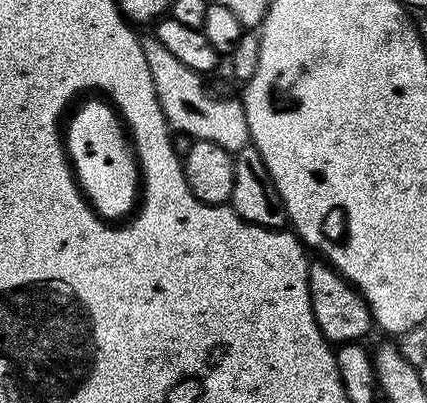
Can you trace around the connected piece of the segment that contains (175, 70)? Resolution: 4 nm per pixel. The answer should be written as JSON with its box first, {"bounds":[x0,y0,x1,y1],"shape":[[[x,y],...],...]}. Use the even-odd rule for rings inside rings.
{"bounds":[140,34,250,153],"shape":[[[144,34],[140,46],[146,56],[147,67],[150,68],[160,110],[163,111],[165,121],[172,132],[187,134],[194,140],[216,142],[219,147],[232,153],[241,150],[250,142],[246,111],[238,98],[218,98],[211,95],[203,85],[204,78],[180,63],[179,59],[159,42],[156,34]]]}

